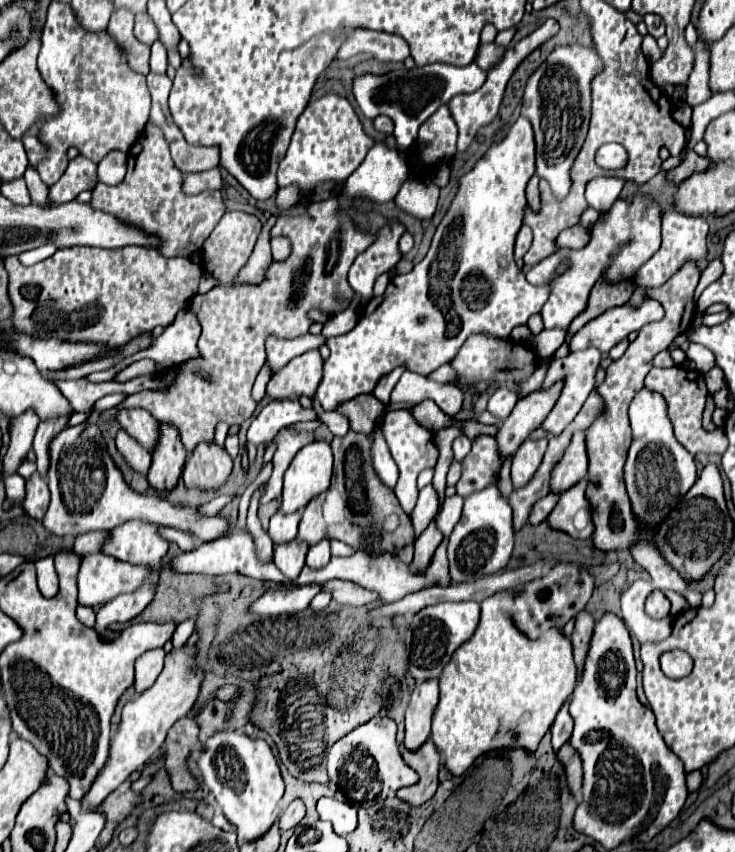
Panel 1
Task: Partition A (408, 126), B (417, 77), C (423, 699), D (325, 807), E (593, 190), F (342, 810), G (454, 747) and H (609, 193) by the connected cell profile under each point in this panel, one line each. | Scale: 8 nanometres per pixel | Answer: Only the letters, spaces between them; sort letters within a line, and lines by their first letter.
A B
C
D F
E H
G

